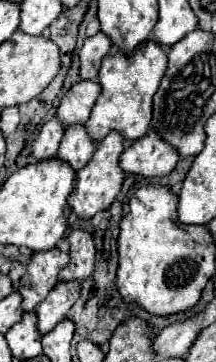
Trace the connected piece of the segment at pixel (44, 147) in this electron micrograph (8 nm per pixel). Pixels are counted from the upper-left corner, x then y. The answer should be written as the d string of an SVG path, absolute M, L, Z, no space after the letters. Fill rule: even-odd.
M55 117L49 119L49 121L41 127L39 135L35 137L35 141L33 141L33 145L31 145L31 157L33 157L35 161L45 161L45 159L55 157L63 133L65 133L63 125L59 125L59 121L55 121Z

